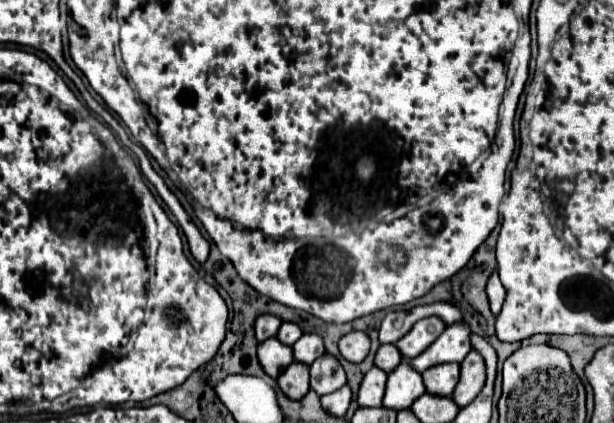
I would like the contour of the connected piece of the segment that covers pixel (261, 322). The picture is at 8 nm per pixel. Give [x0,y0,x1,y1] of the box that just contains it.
[254,314,282,342]

